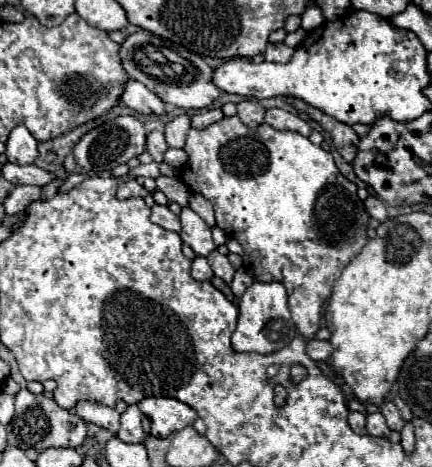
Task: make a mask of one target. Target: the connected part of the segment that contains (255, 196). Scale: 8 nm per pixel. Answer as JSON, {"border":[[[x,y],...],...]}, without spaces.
{"border":[[[237,116],[223,118],[203,130],[193,128],[187,136],[185,152],[189,154],[187,164],[181,168],[185,186],[213,202],[217,226],[245,250],[243,266],[249,276],[255,282],[281,282],[287,288],[297,330],[307,340],[315,338],[321,324],[321,308],[331,296],[333,282],[369,240],[367,224],[371,216],[357,196],[357,186],[337,170],[333,156],[309,138],[295,132],[279,132],[267,124],[247,128]]]}

